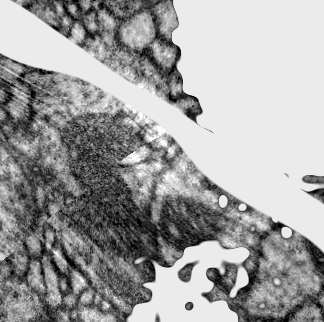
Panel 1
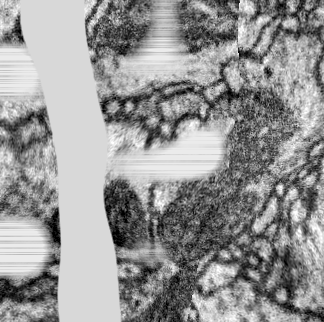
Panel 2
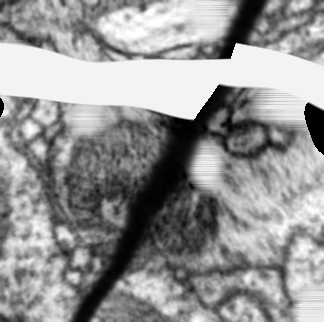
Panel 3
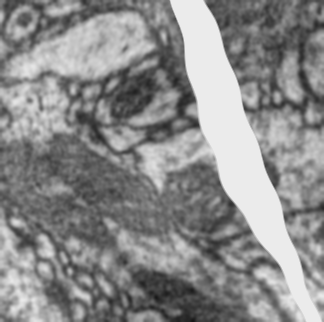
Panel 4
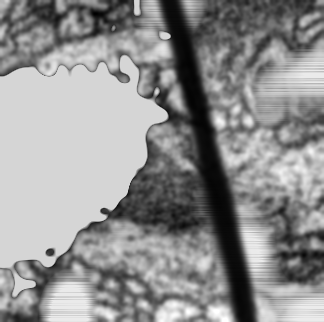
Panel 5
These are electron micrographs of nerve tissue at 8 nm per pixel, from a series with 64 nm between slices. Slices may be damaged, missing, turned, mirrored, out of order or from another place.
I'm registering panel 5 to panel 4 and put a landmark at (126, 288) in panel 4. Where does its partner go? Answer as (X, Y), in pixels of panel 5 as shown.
(148, 276)

